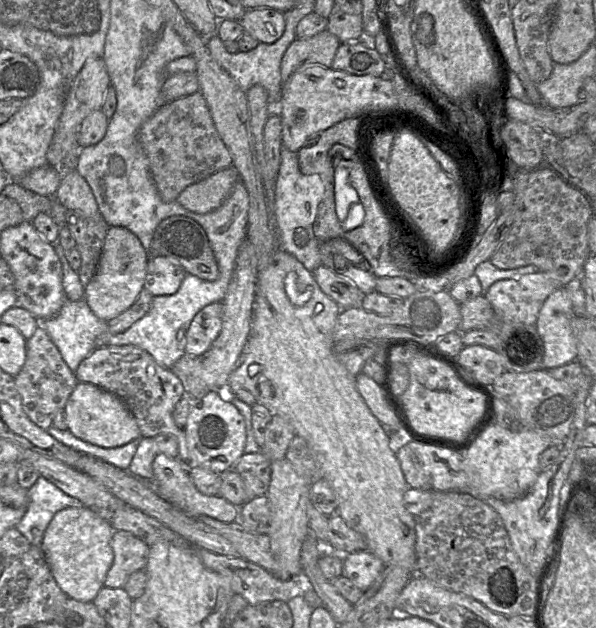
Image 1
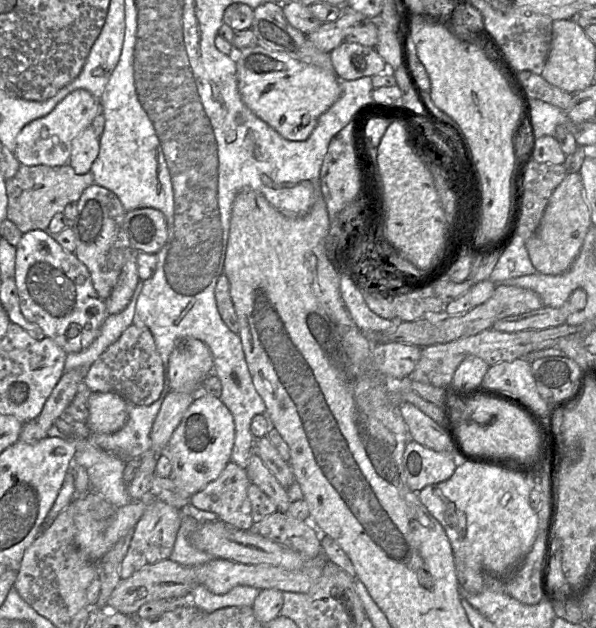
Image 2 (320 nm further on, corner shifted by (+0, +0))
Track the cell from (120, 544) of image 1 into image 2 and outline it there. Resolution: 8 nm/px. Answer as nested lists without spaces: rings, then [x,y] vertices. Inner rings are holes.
[[[155,498],[151,500],[136,523],[127,553],[120,565],[120,579],[129,578],[145,565],[168,559],[172,553],[181,523],[178,508]]]

